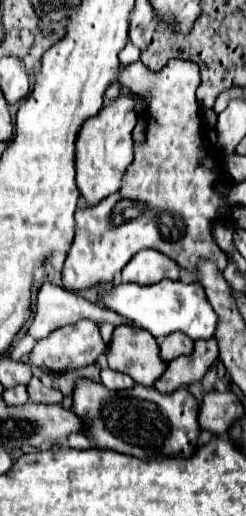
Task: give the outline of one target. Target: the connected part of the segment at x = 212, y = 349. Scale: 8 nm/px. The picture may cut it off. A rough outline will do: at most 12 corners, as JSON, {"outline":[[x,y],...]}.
{"outline":[[195,341],[191,355],[169,361],[155,383],[161,393],[201,381],[219,345]]}

